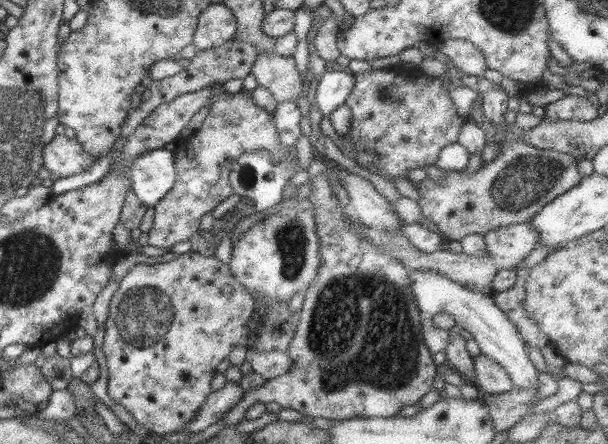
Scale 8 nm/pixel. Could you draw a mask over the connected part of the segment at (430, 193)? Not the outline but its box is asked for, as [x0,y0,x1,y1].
[413,140,582,242]

